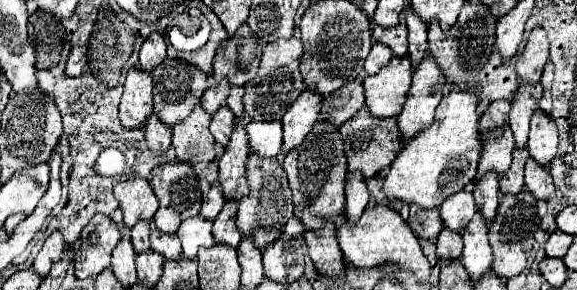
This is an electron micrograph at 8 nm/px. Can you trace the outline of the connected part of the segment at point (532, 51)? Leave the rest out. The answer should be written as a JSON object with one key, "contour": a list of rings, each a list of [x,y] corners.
{"contour":[[[535,27],[527,39],[523,53],[517,57],[517,75],[519,83],[537,83],[541,81],[543,67],[549,59],[549,39],[543,27]]]}

